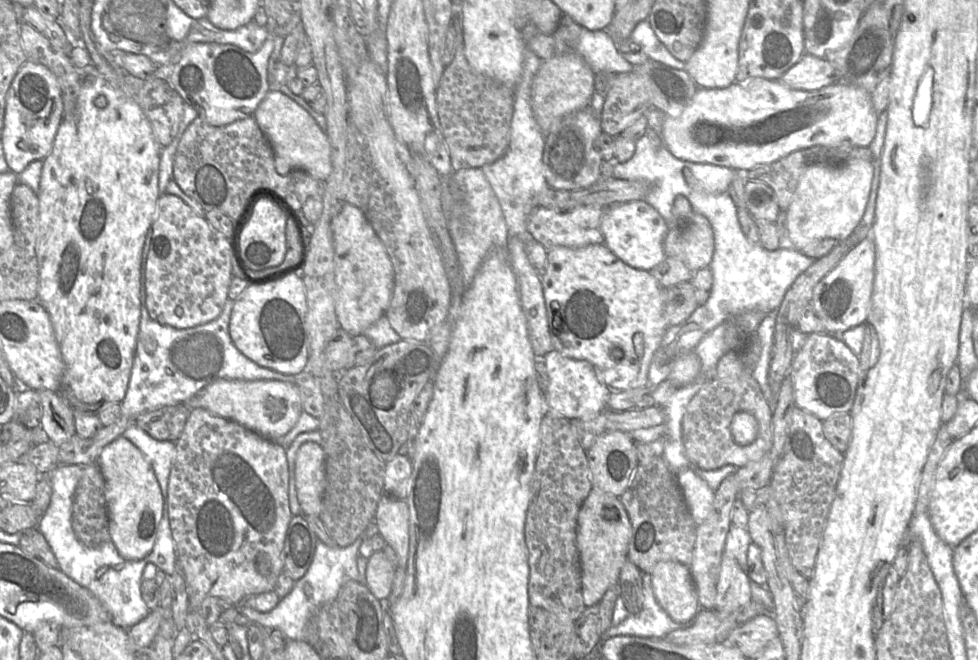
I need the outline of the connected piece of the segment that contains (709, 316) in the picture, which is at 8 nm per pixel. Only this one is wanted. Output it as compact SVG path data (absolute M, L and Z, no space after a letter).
M645 133L636 141L635 152L629 160L613 162L612 173L613 177L619 179L649 182L651 189L644 200L653 206L666 222L672 222L672 207L675 197L683 195L691 203L693 212L704 215L713 229L714 253L709 265L713 274L713 285L710 295L707 301L699 305L685 321L669 327L665 332L662 340L664 340L664 344L667 344L665 353L667 361L672 361L682 353L693 351L705 335L732 316L748 311L761 311L768 314L772 310L777 310L789 287L815 261L786 242L781 241L780 248L768 251L760 243L753 244L746 238L738 220L736 207L729 194L729 186L736 173L736 170L732 168L678 159L672 155L666 146L655 146Z

